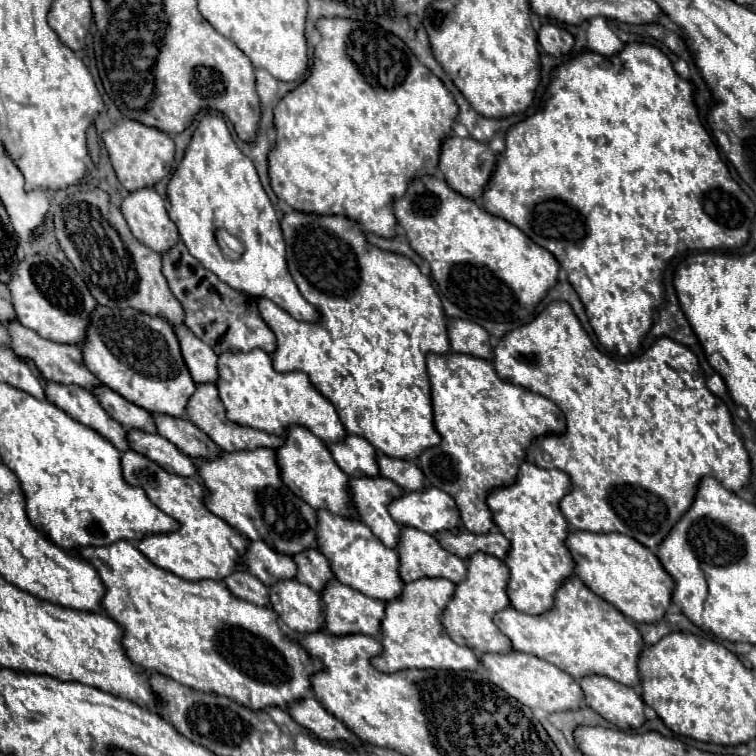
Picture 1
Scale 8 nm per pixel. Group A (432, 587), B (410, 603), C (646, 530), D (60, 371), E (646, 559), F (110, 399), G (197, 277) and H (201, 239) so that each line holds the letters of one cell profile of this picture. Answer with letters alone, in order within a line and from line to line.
A B
C
D
E
F
G
H

